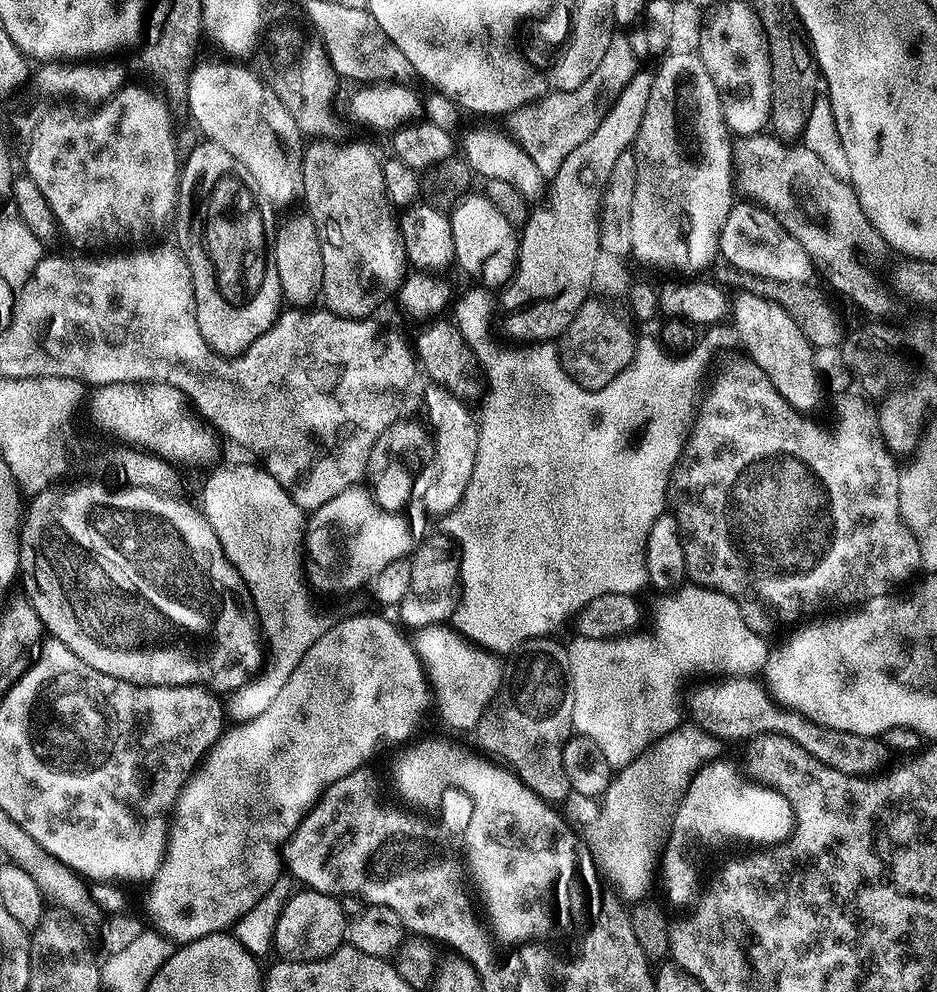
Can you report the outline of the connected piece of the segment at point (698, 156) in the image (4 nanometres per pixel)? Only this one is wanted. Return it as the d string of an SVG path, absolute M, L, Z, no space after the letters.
M698 52L692 54L667 53L660 68L655 69L654 87L650 89L650 102L646 106L646 114L642 118L642 126L636 135L634 151L638 157L638 190L634 192L634 246L632 256L640 259L642 263L649 264L652 268L673 268L676 272L688 272L684 274L698 274L702 268L711 269L712 259L717 259L720 242L722 222L730 214L733 204L736 202L736 183L734 165L734 142L722 114L721 98L718 94L714 80L710 72L706 70L706 64L702 62Z

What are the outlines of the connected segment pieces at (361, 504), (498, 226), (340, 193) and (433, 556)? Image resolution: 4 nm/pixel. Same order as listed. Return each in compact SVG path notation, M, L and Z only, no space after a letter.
M367 487L347 488L338 494L338 498L330 498L330 502L311 509L304 525L302 548L307 559L309 556L313 569L320 564L356 564L356 580L360 580L360 576L368 576L368 572L376 572L380 576L386 566L403 561L413 551L414 543L412 544L412 536L408 533L408 524L404 518L394 512L382 511Z
M467 194L456 201L447 213L450 234L454 234L456 251L455 267L460 267L468 276L473 276L477 285L489 290L503 289L516 273L518 258L518 229L498 211L494 202L483 194Z
M316 138L305 147L304 157L302 158L302 201L308 217L314 222L318 230L318 238L322 246L322 301L323 307L327 311L345 316L351 320L363 320L373 315L372 311L387 298L388 295L395 293L404 282L406 269L409 267L408 259L404 253L404 243L400 241L400 231L398 216L391 204L388 202L386 186L382 182L382 160L376 157L366 145L360 140L328 140L329 138Z
M435 535L430 537L421 548L419 545L410 558L412 566L410 590L406 590L398 605L401 620L399 623L405 629L419 630L428 628L431 624L443 625L451 621L452 614L456 610L456 602L460 599L460 565L454 545L447 536Z

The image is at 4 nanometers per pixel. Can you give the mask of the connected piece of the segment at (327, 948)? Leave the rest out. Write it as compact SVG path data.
M311 890L293 891L286 906L282 906L282 914L278 914L278 922L270 928L275 955L290 962L325 960L345 943L349 923L344 905L337 897Z

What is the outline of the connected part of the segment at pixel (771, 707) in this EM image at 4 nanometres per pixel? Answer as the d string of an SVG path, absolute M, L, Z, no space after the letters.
M727 676L712 678L709 684L700 684L686 696L686 716L693 725L701 728L715 740L744 740L751 742L758 736L785 736L790 742L798 742L806 754L818 758L826 766L851 776L864 776L873 773L889 751L883 739L875 736L859 736L846 730L834 730L822 726L810 718L780 704L776 696L759 679L751 676Z

